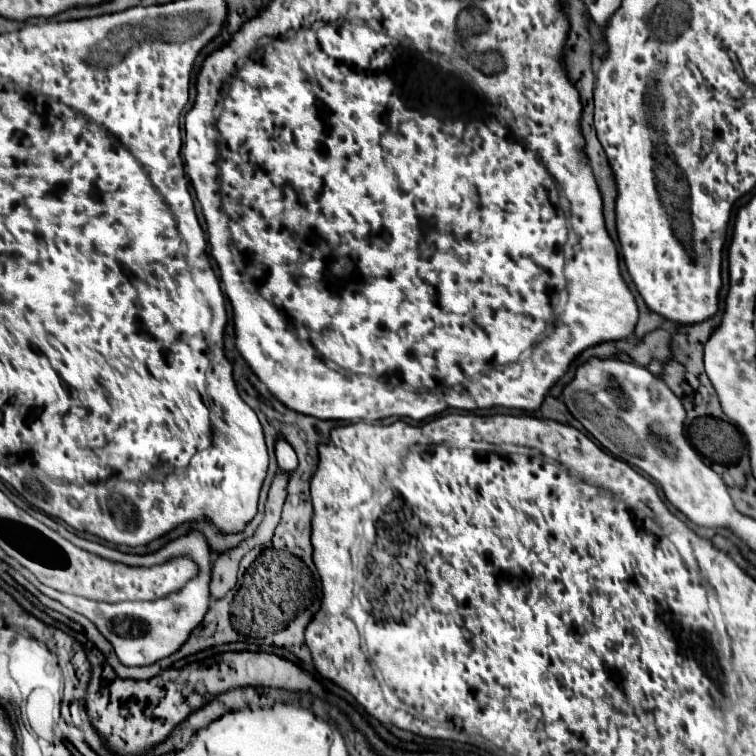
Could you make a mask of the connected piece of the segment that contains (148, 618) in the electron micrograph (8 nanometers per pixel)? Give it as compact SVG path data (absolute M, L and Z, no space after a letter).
M22 497L16 499L16 505L22 507L24 511L28 511L38 521L42 521L44 525L48 525L50 529L58 531L70 543L74 543L74 545L78 545L78 547L88 552L111 561L126 563L126 565L132 565L132 567L150 567L150 565L160 565L160 563L166 563L168 559L176 559L176 557L186 555L186 557L194 559L194 563L198 565L198 575L194 579L190 579L180 591L176 591L176 593L172 593L168 597L156 599L156 601L124 601L124 603L90 601L90 599L80 597L80 595L68 595L68 593L60 593L56 589L48 589L40 581L36 581L36 577L26 577L40 593L60 601L68 609L72 609L72 611L84 615L86 619L90 619L96 625L96 629L112 643L114 653L118 655L120 663L124 663L128 667L132 667L132 665L152 665L152 663L176 653L184 645L184 641L188 639L192 629L196 629L196 625L200 625L200 621L204 619L204 613L208 611L208 605L210 605L208 583L210 583L210 569L212 569L212 557L208 553L208 545L204 545L204 535L192 531L186 537L178 537L176 541L170 541L168 545L164 545L156 553L150 553L150 555L129 554L110 548L102 543L78 537L66 527L62 527L60 523L56 523L54 519L50 519L48 515L44 515L42 511L32 509Z

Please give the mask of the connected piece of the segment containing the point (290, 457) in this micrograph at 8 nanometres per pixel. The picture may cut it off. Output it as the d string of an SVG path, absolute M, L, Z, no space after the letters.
M284 439L276 443L276 463L278 469L284 473L292 473L296 469L296 453Z

